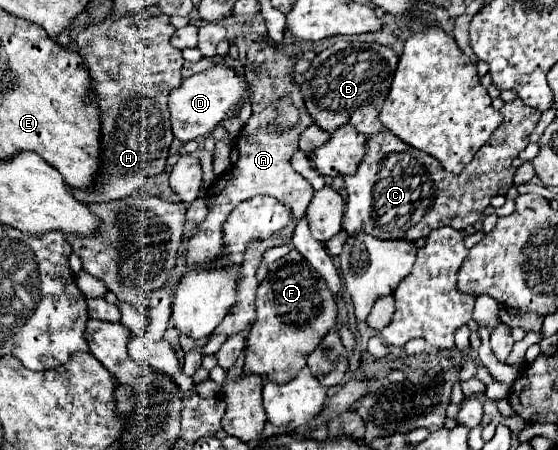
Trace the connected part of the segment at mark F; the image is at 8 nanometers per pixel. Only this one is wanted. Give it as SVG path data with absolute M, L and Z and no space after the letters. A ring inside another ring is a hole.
M292 249L286 257L270 265L270 273L256 293L256 313L254 327L246 337L244 373L266 375L276 383L288 383L292 375L306 367L306 357L336 325L338 307L336 297L330 293L322 277L298 251Z

